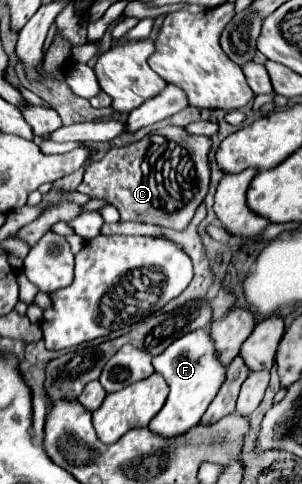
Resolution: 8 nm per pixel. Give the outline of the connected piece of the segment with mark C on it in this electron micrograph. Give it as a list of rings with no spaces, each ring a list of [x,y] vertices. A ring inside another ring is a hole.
[[[171,124],[155,130],[153,134],[147,134],[135,144],[123,148],[111,148],[105,154],[105,158],[99,162],[93,160],[85,170],[85,178],[77,186],[77,192],[87,194],[89,198],[107,200],[119,210],[121,220],[135,220],[135,222],[159,224],[183,230],[191,222],[191,216],[195,214],[197,206],[203,202],[209,190],[209,160],[207,160],[209,148],[211,148],[211,138],[189,134],[185,128]]]

